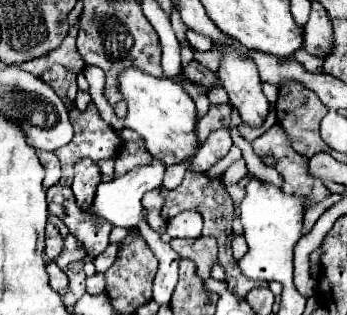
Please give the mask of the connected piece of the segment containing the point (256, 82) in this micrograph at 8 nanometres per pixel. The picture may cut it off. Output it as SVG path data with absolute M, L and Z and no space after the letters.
M221 50L223 60L219 66L219 80L229 94L229 102L239 110L239 116L251 128L261 128L269 102L261 92L261 80L251 60L243 60L233 50Z

